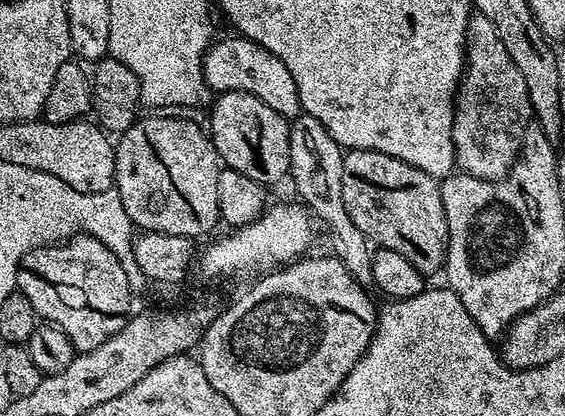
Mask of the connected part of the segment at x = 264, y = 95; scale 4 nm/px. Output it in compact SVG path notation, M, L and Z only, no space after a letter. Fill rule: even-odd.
M231 35L225 41L213 40L204 53L202 68L204 81L213 94L249 93L254 99L262 99L266 107L278 111L278 115L286 118L300 116L300 96L298 83L294 83L294 75L278 55L266 51L266 47L255 45L253 41L239 35Z

